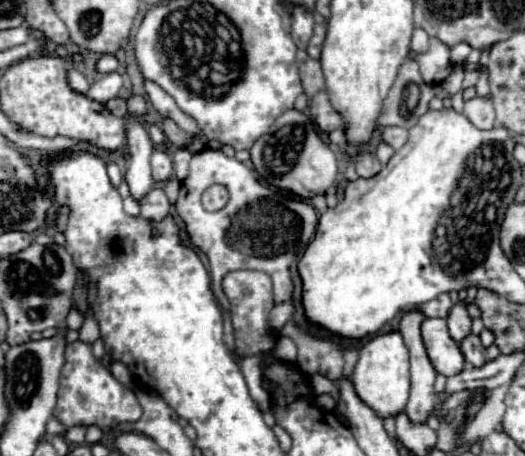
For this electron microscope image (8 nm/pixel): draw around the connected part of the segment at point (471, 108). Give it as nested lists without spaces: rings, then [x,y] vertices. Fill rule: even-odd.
[[[475,96],[465,102],[463,114],[477,126],[477,128],[493,128],[495,126],[495,104],[491,96]]]

